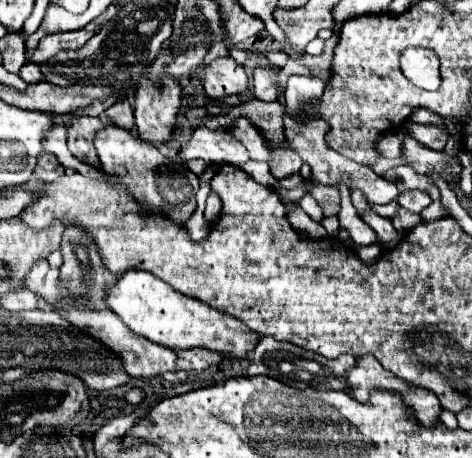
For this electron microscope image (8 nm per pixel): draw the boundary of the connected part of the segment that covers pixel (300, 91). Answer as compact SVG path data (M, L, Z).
M291 76L287 80L287 90L285 90L289 114L293 114L293 110L297 110L297 106L309 102L309 98L317 98L317 94L321 94L323 88L325 88L325 82L315 76L311 76L311 78Z

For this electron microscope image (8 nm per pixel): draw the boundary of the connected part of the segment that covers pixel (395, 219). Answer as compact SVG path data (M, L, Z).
M399 208L393 216L391 216L391 224L393 224L393 228L403 236L405 232L409 232L409 228L413 228L413 226L417 226L421 222L421 216L419 214L413 214L413 212L409 212L409 210L405 210L405 208Z

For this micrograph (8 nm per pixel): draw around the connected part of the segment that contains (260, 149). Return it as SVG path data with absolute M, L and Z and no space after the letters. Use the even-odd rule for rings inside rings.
M245 118L237 120L233 124L233 134L249 150L249 158L251 160L269 160L269 148L265 144L263 136L257 132L257 128L251 122L247 122Z

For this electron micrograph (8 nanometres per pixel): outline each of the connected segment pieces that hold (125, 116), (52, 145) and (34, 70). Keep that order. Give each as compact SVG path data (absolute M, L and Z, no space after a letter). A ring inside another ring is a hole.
M127 100L113 104L113 106L105 112L105 116L107 116L107 118L113 118L113 122L117 122L121 128L127 128L127 130L133 133L135 132L134 111Z
M53 116L53 128L51 128L51 130L47 132L47 136L41 140L43 150L45 150L47 154L57 156L57 160L59 160L65 168L75 168L77 172L81 172L83 166L85 166L85 162L79 160L79 158L75 158L75 156L69 152L65 138L67 138L65 120L63 120L61 116Z
M29 62L29 64L23 64L23 68L21 68L19 76L21 76L21 80L23 80L23 82L27 82L27 84L33 84L33 82L41 80L39 64L33 64L33 62Z

